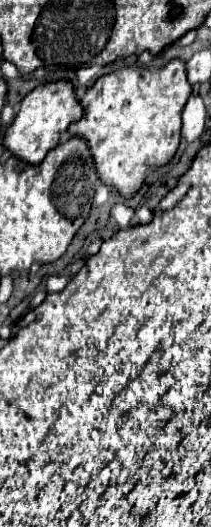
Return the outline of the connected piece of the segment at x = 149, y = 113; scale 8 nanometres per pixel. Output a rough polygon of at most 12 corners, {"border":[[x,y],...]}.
{"border":[[184,62],[120,68],[80,100],[98,178],[132,198],[180,144]]}

